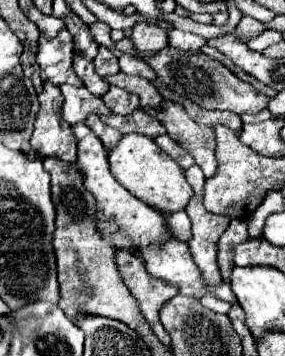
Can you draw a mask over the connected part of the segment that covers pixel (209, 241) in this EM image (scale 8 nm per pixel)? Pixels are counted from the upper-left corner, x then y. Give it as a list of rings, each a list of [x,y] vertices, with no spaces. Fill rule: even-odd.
[[[191,166],[189,170],[185,170],[185,176],[187,176],[187,182],[195,188],[195,196],[185,208],[185,212],[193,222],[193,240],[189,242],[191,256],[195,264],[201,268],[203,278],[209,284],[217,284],[221,280],[221,274],[217,268],[217,240],[227,230],[231,218],[217,216],[205,210],[203,206],[205,176],[199,166]]]

